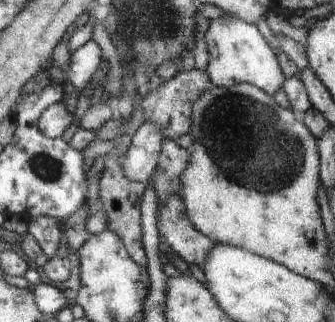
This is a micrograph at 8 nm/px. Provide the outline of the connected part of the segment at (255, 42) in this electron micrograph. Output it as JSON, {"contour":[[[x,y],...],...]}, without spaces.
{"contour":[[[220,17],[218,20],[211,20],[205,33],[205,41],[209,52],[205,71],[215,86],[230,88],[240,83],[248,83],[270,96],[274,96],[283,87],[285,75],[281,72],[277,56],[256,25]]]}

